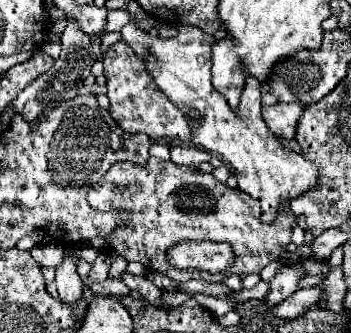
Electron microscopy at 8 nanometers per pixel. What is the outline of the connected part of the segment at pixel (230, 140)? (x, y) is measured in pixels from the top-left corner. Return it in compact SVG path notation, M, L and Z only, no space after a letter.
M130 21L126 27L122 27L120 33L122 33L122 39L126 43L130 43L134 53L146 63L146 71L152 75L154 83L172 99L174 105L178 105L182 111L186 111L186 117L188 117L190 125L194 127L192 143L196 147L202 147L202 149L210 151L210 153L220 153L228 161L232 171L240 177L238 189L246 191L248 195L252 195L254 199L260 201L262 223L274 221L274 215L278 213L278 207L284 201L300 197L302 193L310 191L316 185L318 169L314 167L314 163L306 161L302 155L298 155L298 153L294 153L290 149L280 147L278 137L266 127L266 123L264 123L264 119L260 115L260 81L258 79L254 79L254 77L246 79L238 109L232 109L226 103L226 97L214 89L214 85L212 85L212 45L216 43L214 35L204 33L200 27L186 25L186 27L182 27L182 33L178 33L176 37L162 39L162 37L152 37L150 33L142 31L138 27L138 23L134 23L134 21Z

